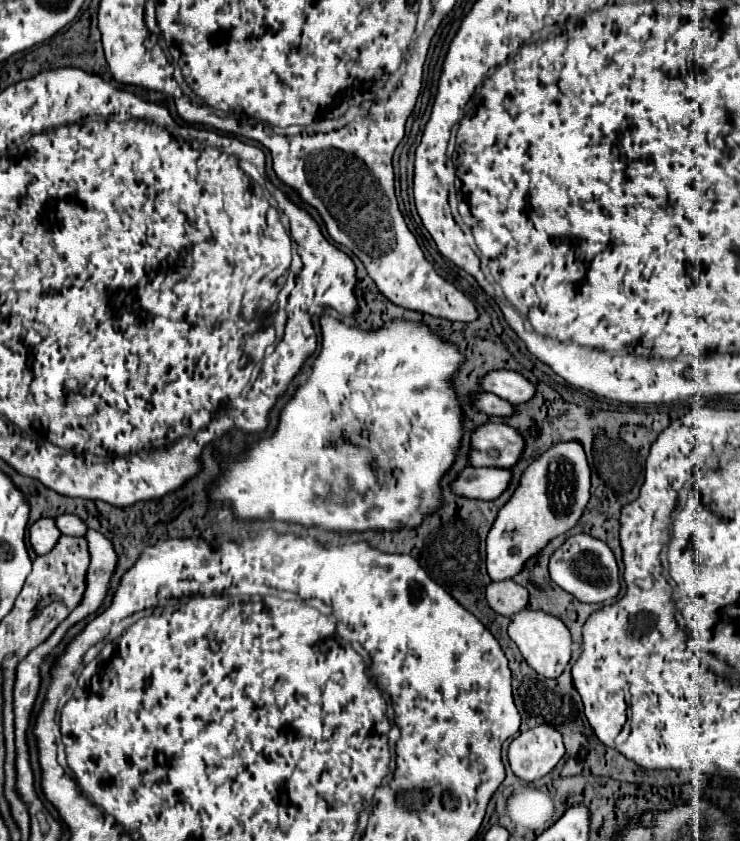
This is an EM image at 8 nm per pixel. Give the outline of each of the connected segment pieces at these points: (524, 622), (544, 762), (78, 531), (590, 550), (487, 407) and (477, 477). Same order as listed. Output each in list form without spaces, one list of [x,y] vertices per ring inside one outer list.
[[[522,610],[520,614],[512,616],[512,622],[508,626],[510,638],[518,644],[524,660],[544,678],[558,678],[566,664],[570,662],[572,656],[572,636],[568,628],[562,624],[562,620],[548,616],[544,612],[532,612],[532,610]]]
[[[546,724],[522,732],[508,746],[510,768],[524,782],[534,782],[546,776],[562,756],[562,734]]]
[[[74,514],[58,516],[56,524],[58,524],[60,532],[66,534],[66,536],[86,536],[86,532],[88,532],[88,526]]]
[[[588,534],[572,536],[554,552],[554,556],[550,558],[550,576],[560,588],[586,604],[602,604],[616,598],[620,592],[618,564],[614,552],[608,548],[606,542],[596,540]]]
[[[480,394],[476,396],[476,408],[486,412],[486,414],[494,414],[494,416],[500,416],[500,418],[506,418],[506,416],[514,416],[516,414],[516,406],[510,404],[508,400],[502,400],[494,394]]]
[[[466,468],[452,484],[452,490],[466,498],[494,500],[506,492],[510,480],[512,472],[504,468]]]

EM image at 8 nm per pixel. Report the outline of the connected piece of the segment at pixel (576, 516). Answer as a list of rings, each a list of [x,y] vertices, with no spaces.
[[[562,442],[546,450],[532,462],[508,504],[498,512],[498,518],[488,534],[488,574],[494,582],[514,578],[522,572],[526,560],[542,552],[550,540],[574,528],[590,502],[590,466],[578,442]]]

